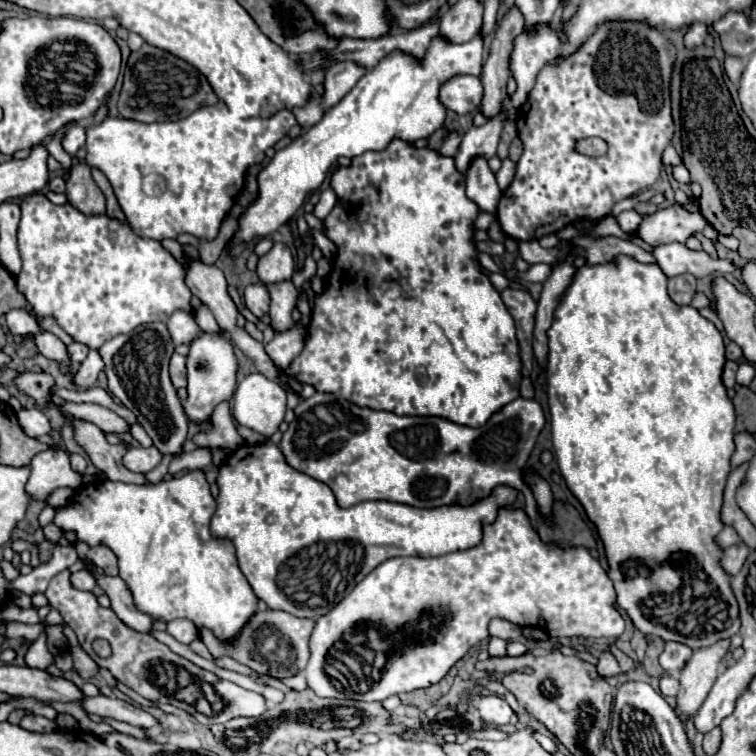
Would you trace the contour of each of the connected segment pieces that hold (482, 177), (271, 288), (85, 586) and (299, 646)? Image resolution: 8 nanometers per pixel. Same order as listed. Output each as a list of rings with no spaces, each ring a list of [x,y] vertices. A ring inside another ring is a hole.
[[[478,157],[470,163],[466,171],[466,195],[482,209],[494,213],[500,201],[500,187],[496,183],[494,171],[488,167],[488,161]]]
[[[292,281],[286,283],[270,283],[266,285],[268,293],[270,293],[270,317],[272,317],[272,325],[278,331],[286,331],[294,325],[290,313],[296,307],[296,287],[292,285]]]
[[[80,569],[80,571],[74,571],[70,575],[70,583],[76,587],[76,589],[82,589],[82,591],[92,591],[96,587],[96,579],[86,571],[86,569]]]
[[[256,611],[250,621],[246,623],[246,627],[242,627],[242,631],[230,639],[230,641],[220,641],[210,629],[200,629],[200,639],[204,641],[204,645],[208,647],[208,651],[212,653],[214,659],[220,659],[224,655],[236,659],[238,663],[250,667],[254,673],[258,675],[270,675],[270,677],[292,677],[298,671],[302,671],[310,659],[310,649],[308,649],[308,641],[314,629],[314,619],[300,619],[294,617],[286,611]]]

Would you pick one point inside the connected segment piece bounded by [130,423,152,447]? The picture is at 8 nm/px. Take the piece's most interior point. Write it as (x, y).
(136, 431)

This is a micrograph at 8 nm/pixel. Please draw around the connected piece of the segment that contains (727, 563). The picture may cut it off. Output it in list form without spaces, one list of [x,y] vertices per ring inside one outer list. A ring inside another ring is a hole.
[[[742,541],[728,547],[722,557],[722,567],[726,569],[726,573],[734,577],[742,569],[742,563],[746,561],[748,553],[750,553],[750,547],[746,547],[746,543],[742,543]]]

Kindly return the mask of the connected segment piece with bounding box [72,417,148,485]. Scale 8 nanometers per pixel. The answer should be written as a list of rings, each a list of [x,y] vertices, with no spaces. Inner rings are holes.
[[[72,417],[72,423],[76,427],[76,441],[84,447],[96,469],[106,473],[110,481],[124,481],[124,483],[138,483],[144,485],[148,483],[144,475],[132,473],[124,467],[122,455],[126,453],[126,445],[110,445],[104,437],[104,433],[86,421],[78,421]]]

